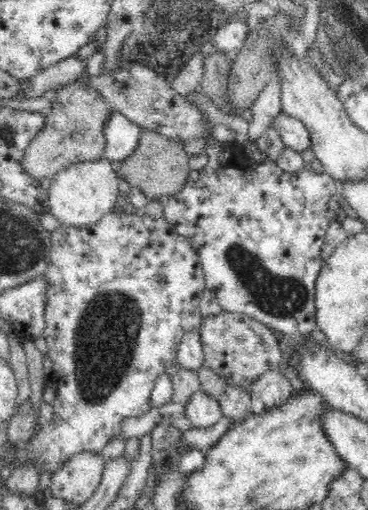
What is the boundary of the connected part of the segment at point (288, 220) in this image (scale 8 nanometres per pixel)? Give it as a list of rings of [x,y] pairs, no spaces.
[[[208,118],[207,137],[204,138],[207,143],[205,152],[207,155],[207,164],[201,170],[191,170],[184,187],[175,194],[167,196],[161,201],[163,205],[163,217],[173,228],[186,239],[191,241],[192,247],[196,249],[200,256],[201,264],[205,274],[205,287],[214,292],[218,303],[222,309],[230,313],[241,313],[242,315],[253,317],[256,321],[267,325],[272,330],[291,335],[292,337],[308,336],[316,327],[315,310],[315,283],[323,267],[322,249],[328,226],[333,222],[328,209],[328,201],[336,193],[335,179],[328,174],[321,173],[313,167],[305,167],[296,171],[296,173],[286,173],[282,171],[277,162],[265,161],[263,163],[252,163],[242,153],[242,146],[232,145],[231,143],[220,143],[213,138],[212,125]]]

